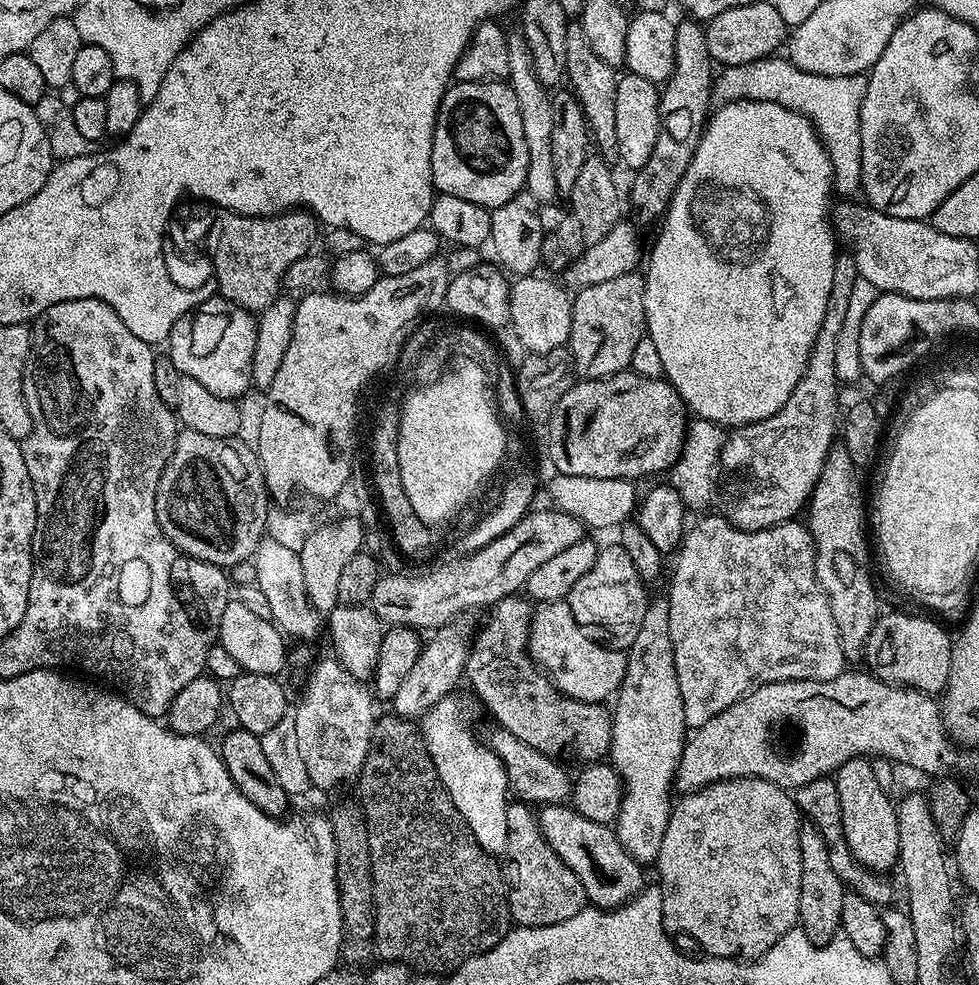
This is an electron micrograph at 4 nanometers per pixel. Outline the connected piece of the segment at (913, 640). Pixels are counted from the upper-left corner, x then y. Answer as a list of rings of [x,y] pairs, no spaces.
[[[904,612],[881,615],[870,630],[870,638],[862,653],[868,659],[872,675],[902,688],[915,688],[917,692],[943,693],[950,674],[953,637],[940,624],[924,616],[907,616]]]

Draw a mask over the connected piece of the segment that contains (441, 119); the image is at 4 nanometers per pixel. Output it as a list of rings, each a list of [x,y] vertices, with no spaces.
[[[504,82],[453,83],[445,92],[436,116],[430,154],[433,189],[439,195],[454,194],[454,198],[466,198],[466,202],[478,202],[478,206],[491,210],[510,202],[510,198],[522,191],[527,165],[528,147],[526,133],[522,130],[522,110],[518,110],[518,98],[511,86]]]

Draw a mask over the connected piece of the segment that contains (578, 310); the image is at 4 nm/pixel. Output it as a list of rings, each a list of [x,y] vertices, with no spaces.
[[[639,271],[579,289],[572,296],[572,321],[567,343],[572,359],[576,361],[577,377],[604,380],[625,371],[631,365],[638,342],[645,339],[647,326],[644,276]]]

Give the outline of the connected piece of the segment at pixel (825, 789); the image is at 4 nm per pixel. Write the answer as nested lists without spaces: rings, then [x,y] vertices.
[[[819,776],[814,782],[806,782],[794,790],[797,808],[820,831],[822,838],[826,838],[826,850],[830,854],[830,866],[834,866],[834,874],[843,882],[845,889],[856,892],[877,906],[888,906],[893,903],[892,884],[881,873],[873,872],[871,868],[864,868],[854,858],[850,846],[842,830],[842,810],[836,793],[836,781],[832,776]]]

